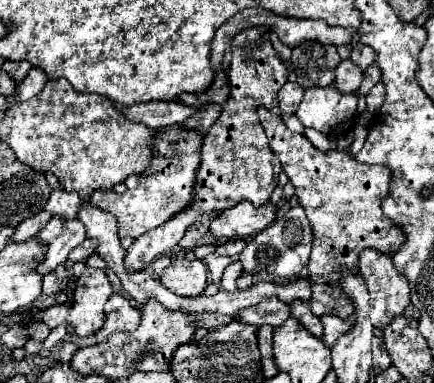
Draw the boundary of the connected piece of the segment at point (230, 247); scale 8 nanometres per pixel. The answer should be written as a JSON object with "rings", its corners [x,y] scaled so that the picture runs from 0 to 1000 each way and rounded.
{"rings":[[[535,627],[535,632],[521,632],[521,637],[498,642],[493,663],[502,663],[502,668],[548,668],[553,653],[562,653],[562,642],[567,642],[567,632],[558,632],[558,627]]]}

